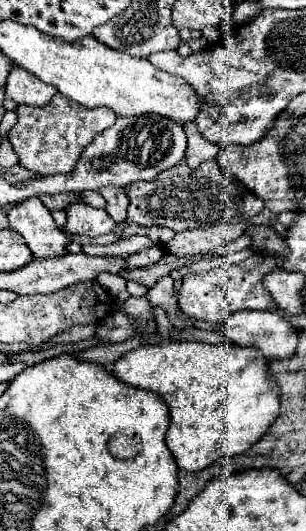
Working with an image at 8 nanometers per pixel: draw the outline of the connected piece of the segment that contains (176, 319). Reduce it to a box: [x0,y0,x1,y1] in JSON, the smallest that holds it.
[149,276,191,328]

